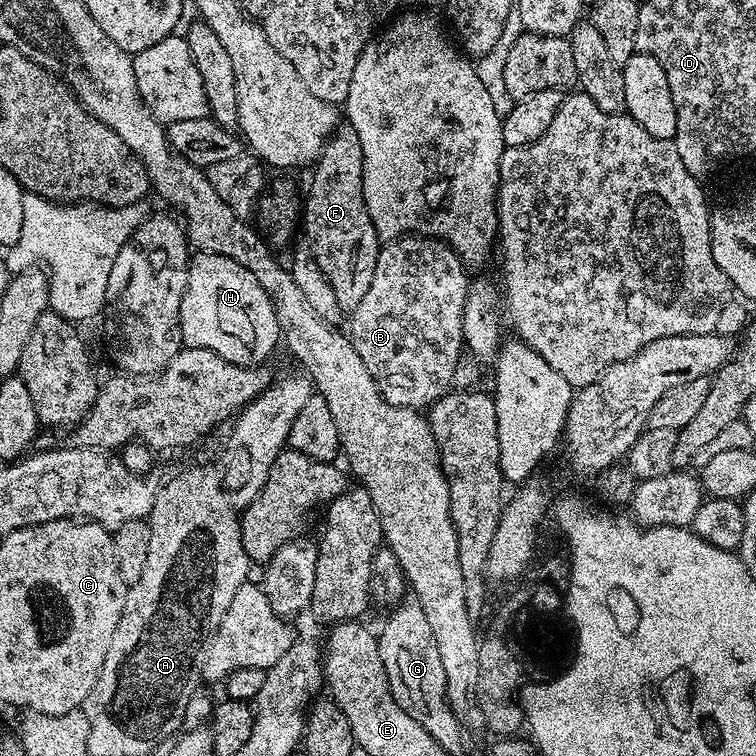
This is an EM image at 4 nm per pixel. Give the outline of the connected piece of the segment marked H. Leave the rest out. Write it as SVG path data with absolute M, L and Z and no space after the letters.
M200 252L191 257L188 286L180 311L180 329L187 347L208 348L214 354L233 362L264 362L260 360L266 359L275 350L276 344L278 348L277 333L280 331L274 306L258 278L254 278L254 274L246 270L246 266L238 266L238 262L230 258L209 252Z

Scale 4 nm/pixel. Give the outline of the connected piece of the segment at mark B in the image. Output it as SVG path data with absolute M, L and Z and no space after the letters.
M407 236L397 241L391 241L381 247L378 266L375 267L374 280L370 284L365 297L362 298L362 303L358 306L358 310L351 315L350 324L352 320L352 332L350 331L350 339L358 352L358 356L365 363L366 370L370 371L371 377L380 386L380 392L383 394L383 397L391 405L424 410L431 407L441 397L451 391L455 373L464 356L464 310L470 299L468 275L470 275L469 271L461 262L460 256L444 241L439 241L435 238Z

